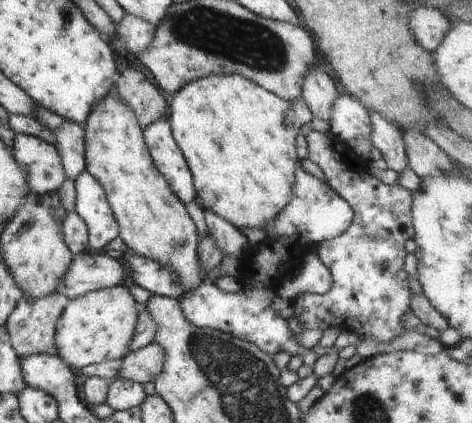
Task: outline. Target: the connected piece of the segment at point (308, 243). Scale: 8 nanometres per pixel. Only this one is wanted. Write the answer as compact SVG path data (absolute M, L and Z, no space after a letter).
M298 161L291 201L264 227L267 238L258 245L249 245L248 250L238 257L237 279L242 283L241 291L223 293L217 286L203 281L199 287L185 292L179 299L185 319L201 329L223 331L231 333L233 337L245 339L270 356L279 351L287 351L291 356L299 355L303 364L313 367L317 355L313 350L299 345L299 341L291 333L289 322L275 313L271 307L275 291L272 294L269 289L274 289L279 281L297 273L302 268L303 257L312 248L341 235L349 227L352 217L353 210L348 203L327 182L323 183L321 179L309 175Z

